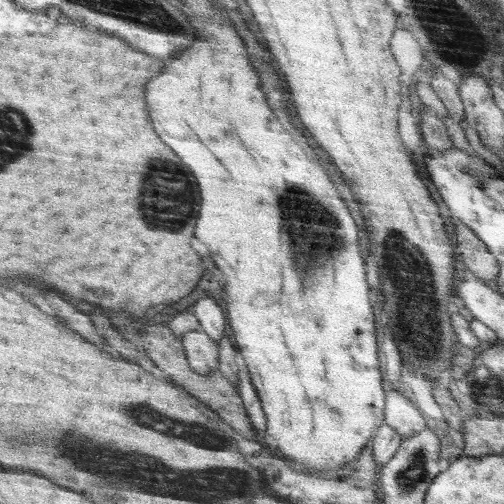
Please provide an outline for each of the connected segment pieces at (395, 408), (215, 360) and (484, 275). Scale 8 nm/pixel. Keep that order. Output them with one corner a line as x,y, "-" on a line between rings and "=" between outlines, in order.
384,380
387,390
387,408
384,409
385,424
393,428
401,438
418,435
430,424
415,407
408,393
399,393
=
204,330
182,336
189,361
200,374
213,374
221,368
221,346
=
456,223
456,237
458,258
462,259
470,275
485,282
496,279
499,275
499,265
486,244
475,232
465,224

